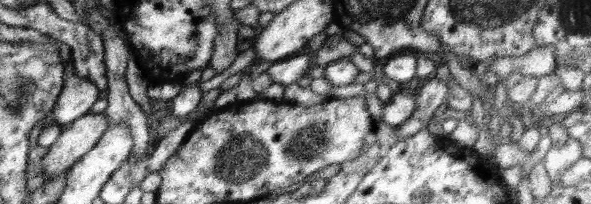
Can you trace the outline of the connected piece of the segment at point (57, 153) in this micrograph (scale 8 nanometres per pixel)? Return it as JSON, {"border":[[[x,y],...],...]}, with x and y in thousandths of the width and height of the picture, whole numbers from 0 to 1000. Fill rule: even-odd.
{"border":[[[178,554],[144,559],[127,598],[110,618],[100,676],[83,716],[83,740],[71,775],[71,833],[80,877],[118,828],[154,735],[183,632]]]}

